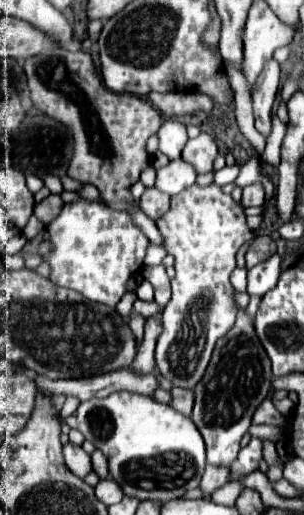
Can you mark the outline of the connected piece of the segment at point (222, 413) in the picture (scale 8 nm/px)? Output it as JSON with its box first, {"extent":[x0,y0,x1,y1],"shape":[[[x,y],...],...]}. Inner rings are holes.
{"extent":[191,309,271,465],"shape":[[[241,309],[235,325],[217,341],[207,373],[195,385],[191,419],[205,439],[209,465],[231,465],[239,453],[239,441],[247,433],[255,409],[271,391],[271,361],[255,333],[253,319]]]}

